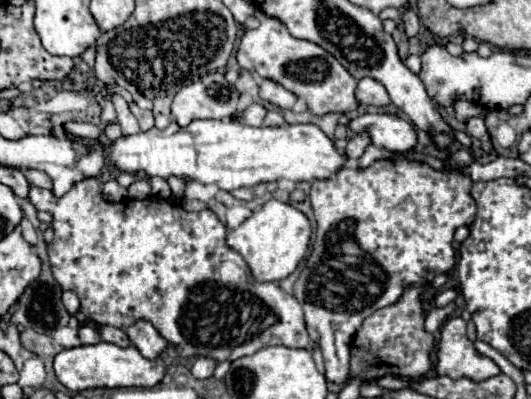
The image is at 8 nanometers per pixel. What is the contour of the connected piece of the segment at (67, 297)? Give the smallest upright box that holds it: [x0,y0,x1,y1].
[62,292,80,314]

